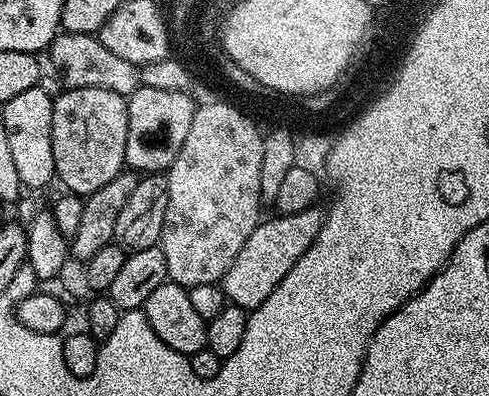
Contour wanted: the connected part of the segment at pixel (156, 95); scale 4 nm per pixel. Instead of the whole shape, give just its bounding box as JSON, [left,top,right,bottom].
[125,86,198,174]

